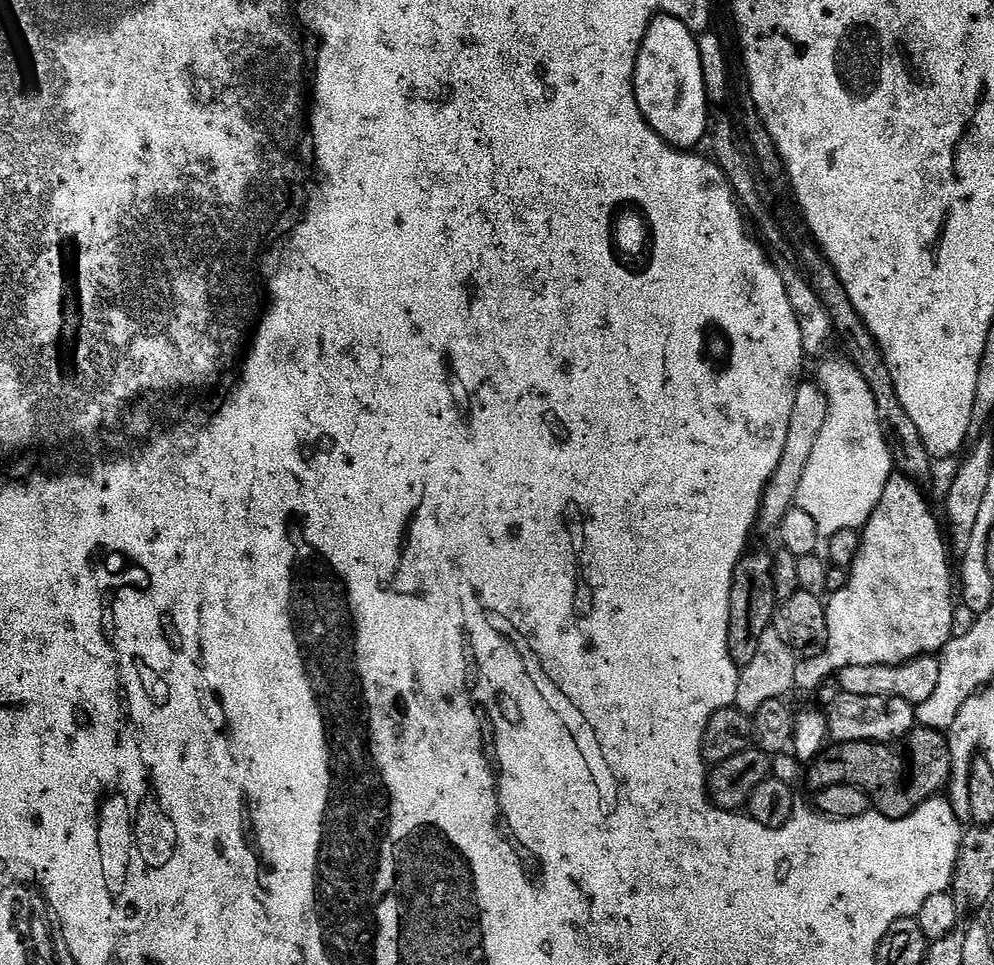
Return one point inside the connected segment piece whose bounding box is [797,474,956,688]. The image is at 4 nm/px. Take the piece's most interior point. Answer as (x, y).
(899, 607)

